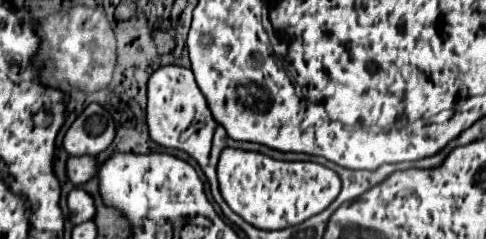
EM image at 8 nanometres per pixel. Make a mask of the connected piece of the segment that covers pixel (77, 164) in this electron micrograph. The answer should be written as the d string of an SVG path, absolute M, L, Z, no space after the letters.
M82 155L82 157L70 157L68 159L68 177L74 185L82 185L86 181L90 181L94 175L98 175L98 159L92 155Z

